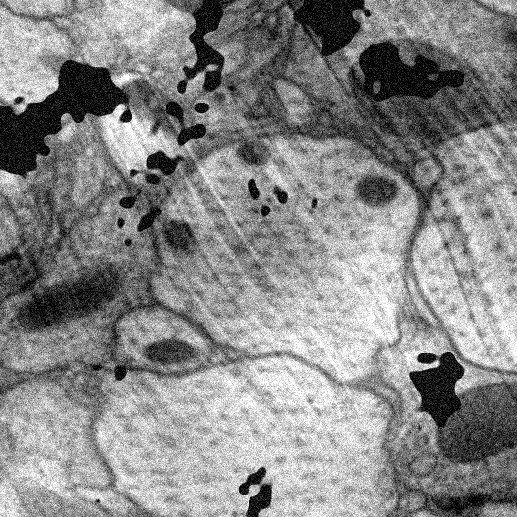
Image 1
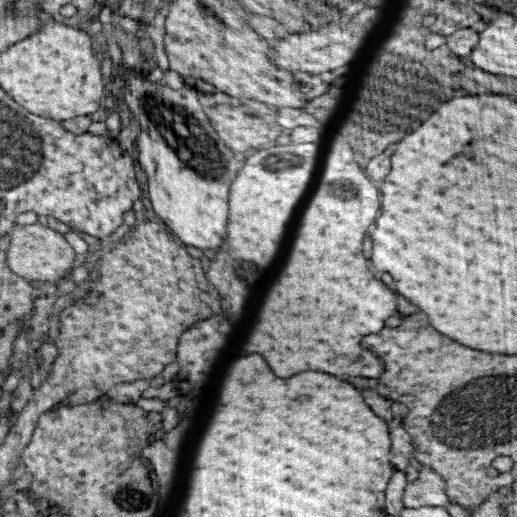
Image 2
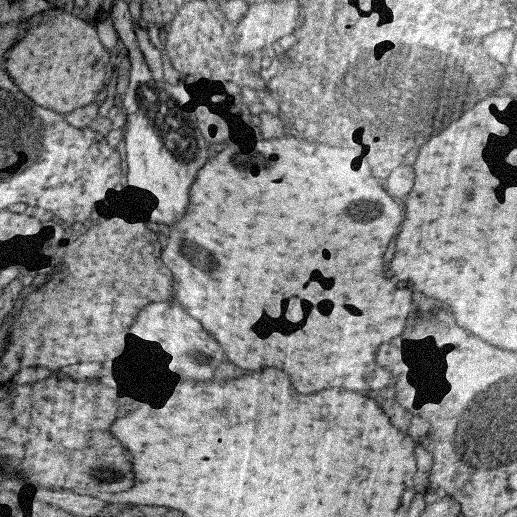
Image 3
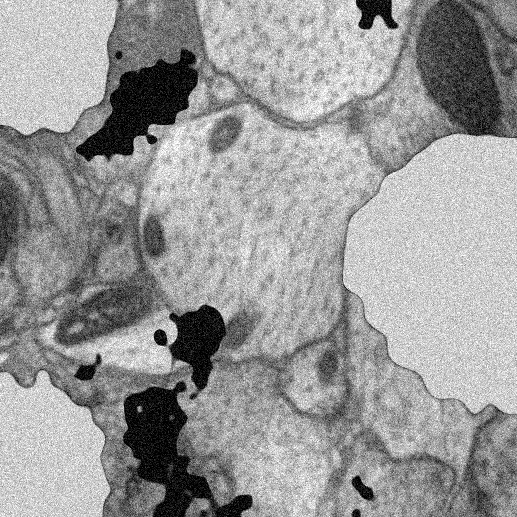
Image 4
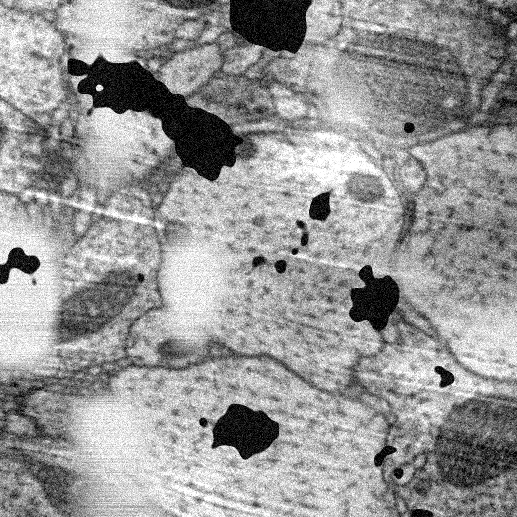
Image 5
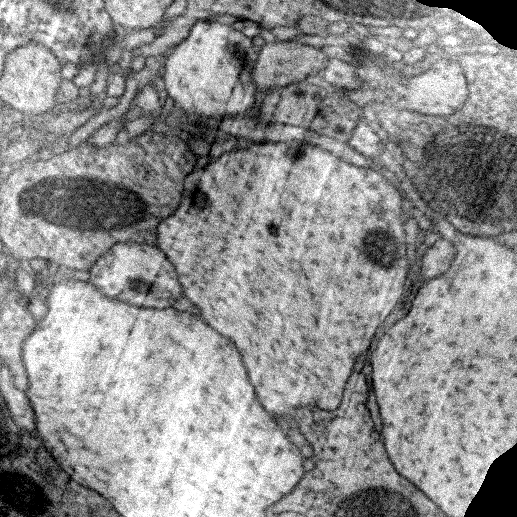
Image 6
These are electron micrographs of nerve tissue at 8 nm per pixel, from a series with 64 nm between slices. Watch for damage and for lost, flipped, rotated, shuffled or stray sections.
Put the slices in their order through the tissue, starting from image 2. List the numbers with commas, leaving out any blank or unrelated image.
2, 3, 4, 1, 5, 6

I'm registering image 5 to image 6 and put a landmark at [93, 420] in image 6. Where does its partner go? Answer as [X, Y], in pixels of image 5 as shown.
[195, 476]

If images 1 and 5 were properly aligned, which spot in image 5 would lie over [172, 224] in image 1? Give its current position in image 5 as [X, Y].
[174, 225]

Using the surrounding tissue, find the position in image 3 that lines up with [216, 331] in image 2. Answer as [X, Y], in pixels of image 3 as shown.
[170, 312]

